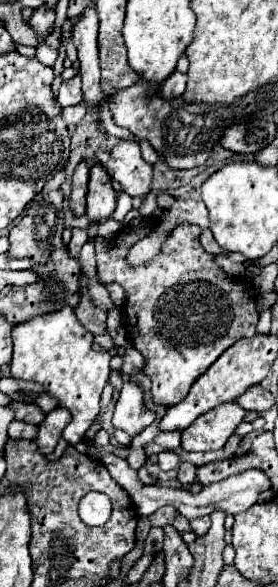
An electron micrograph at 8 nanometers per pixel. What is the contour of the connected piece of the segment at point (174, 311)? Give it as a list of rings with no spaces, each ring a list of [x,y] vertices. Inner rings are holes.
[[[153,224],[149,228],[143,226],[133,226],[133,228],[123,228],[123,232],[113,240],[113,242],[103,242],[101,238],[95,240],[95,250],[97,250],[97,274],[103,284],[119,284],[125,288],[125,304],[123,312],[127,318],[127,334],[133,342],[133,346],[143,354],[145,366],[143,374],[149,376],[151,380],[151,400],[157,406],[173,406],[181,402],[183,396],[187,396],[191,384],[227,350],[233,342],[239,338],[249,338],[255,336],[255,326],[257,326],[257,310],[255,310],[255,296],[245,294],[247,284],[233,282],[215,262],[213,256],[203,250],[199,244],[199,226],[191,224],[181,224],[177,226],[165,244],[161,246],[159,256],[143,266],[129,266],[125,264],[127,250],[147,236],[153,230]]]

